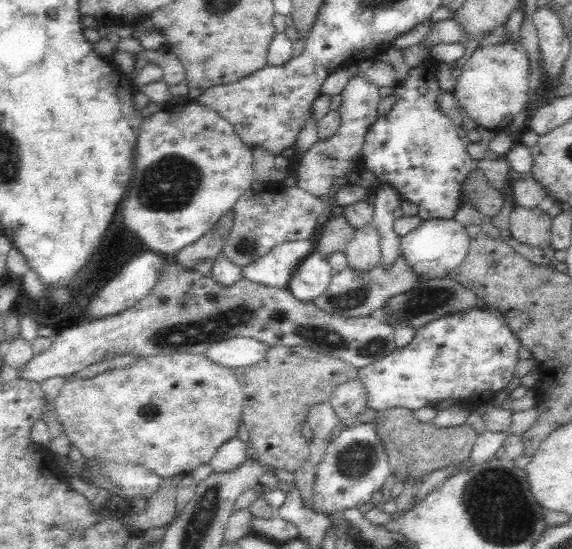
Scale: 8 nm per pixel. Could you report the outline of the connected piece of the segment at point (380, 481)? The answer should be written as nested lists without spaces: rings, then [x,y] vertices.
[[[360,423],[341,431],[328,446],[324,460],[317,468],[314,480],[314,512],[342,512],[343,508],[358,507],[383,488],[391,473],[390,457],[374,423]]]

